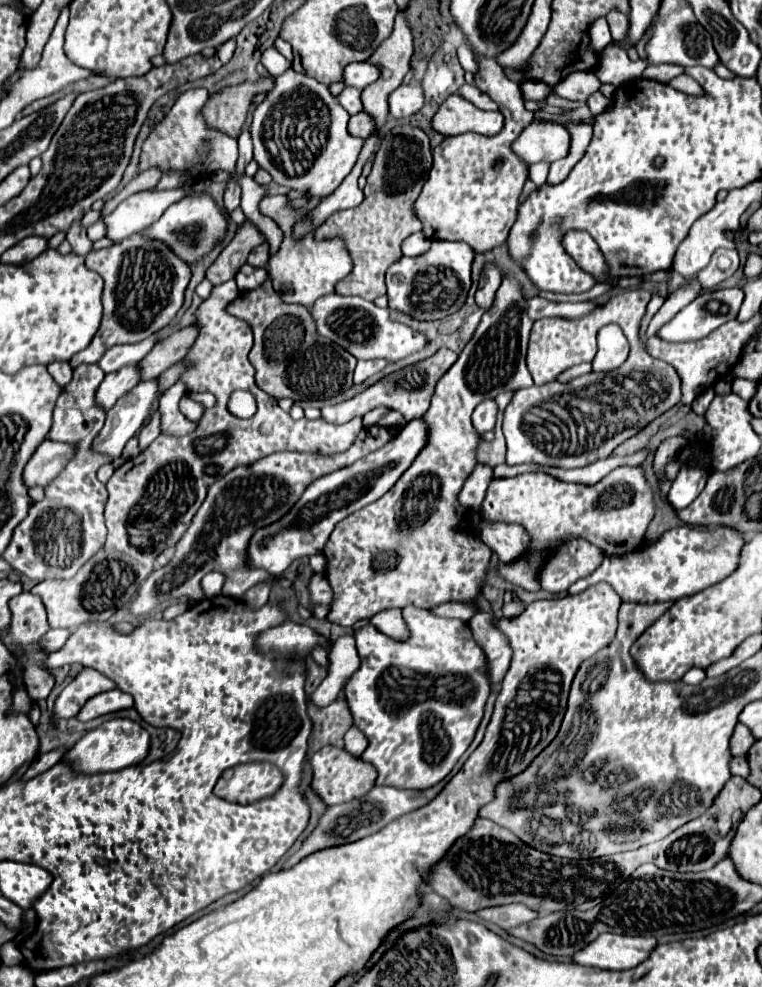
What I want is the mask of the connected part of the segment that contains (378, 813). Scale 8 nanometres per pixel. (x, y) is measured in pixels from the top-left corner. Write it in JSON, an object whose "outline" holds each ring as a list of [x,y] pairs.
{"outline":[[[375,785],[361,799],[355,799],[351,803],[341,803],[341,805],[335,805],[335,807],[329,807],[323,813],[323,817],[319,819],[319,825],[315,827],[315,831],[303,841],[301,849],[285,861],[283,869],[293,867],[303,857],[307,857],[307,855],[311,855],[315,851],[321,851],[321,849],[327,849],[327,847],[345,845],[345,843],[353,843],[353,841],[359,841],[359,839],[363,839],[367,835],[373,835],[375,831],[383,829],[385,825],[389,825],[397,817],[409,813],[409,811],[415,811],[415,809],[419,809],[423,805],[427,805],[437,793],[439,793],[439,785],[435,785],[435,787],[427,789],[427,791],[405,791],[405,789],[389,789],[389,787],[377,787]]]}

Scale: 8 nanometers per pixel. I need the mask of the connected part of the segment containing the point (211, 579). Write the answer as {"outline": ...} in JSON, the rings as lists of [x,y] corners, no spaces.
{"outline":[[[209,573],[203,577],[203,591],[205,591],[205,597],[215,597],[221,593],[221,587],[225,583],[225,577],[221,573]]]}

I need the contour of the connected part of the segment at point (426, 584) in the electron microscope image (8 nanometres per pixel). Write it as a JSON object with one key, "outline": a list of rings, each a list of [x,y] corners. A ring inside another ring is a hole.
{"outline":[[[513,273],[503,275],[501,287],[495,295],[491,309],[487,309],[485,315],[481,317],[479,327],[475,329],[471,341],[465,345],[459,359],[437,381],[431,407],[423,415],[423,419],[429,423],[427,449],[419,453],[411,469],[403,473],[403,477],[383,495],[383,499],[377,499],[375,503],[339,521],[323,551],[329,561],[325,577],[335,591],[335,599],[331,605],[331,613],[327,615],[327,621],[337,623],[341,627],[351,627],[353,623],[361,619],[371,619],[375,613],[383,609],[391,609],[391,607],[403,609],[407,605],[415,605],[421,609],[435,609],[437,605],[449,603],[449,601],[475,605],[475,615],[469,619],[469,627],[473,631],[475,641],[485,649],[485,655],[489,659],[491,683],[503,681],[511,665],[513,651],[511,651],[509,639],[503,637],[503,633],[495,625],[497,623],[495,615],[481,611],[477,605],[477,597],[485,585],[485,577],[489,571],[491,549],[479,539],[477,531],[473,533],[471,529],[463,527],[463,523],[467,521],[469,509],[463,507],[457,497],[459,497],[459,491],[463,489],[463,483],[467,481],[467,477],[473,473],[477,465],[479,433],[471,425],[471,413],[475,405],[479,405],[479,401],[489,399],[489,397],[495,399],[503,391],[517,391],[517,389],[533,385],[531,373],[525,365],[531,325],[533,321],[527,315],[527,299],[523,297],[521,283],[517,281]]]}

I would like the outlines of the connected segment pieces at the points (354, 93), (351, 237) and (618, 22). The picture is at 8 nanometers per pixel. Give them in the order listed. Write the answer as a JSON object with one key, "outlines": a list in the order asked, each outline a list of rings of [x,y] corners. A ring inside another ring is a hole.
{"outlines":[[[[345,87],[345,91],[337,97],[339,103],[347,109],[349,115],[357,115],[363,111],[363,103],[361,103],[361,89],[355,87]]],[[[401,125],[381,141],[381,147],[373,159],[373,169],[363,189],[365,201],[355,209],[335,211],[315,231],[315,239],[341,237],[347,243],[353,259],[353,271],[335,285],[335,293],[357,295],[367,301],[385,295],[385,271],[389,269],[389,265],[403,257],[403,239],[423,229],[421,221],[413,213],[413,203],[419,197],[421,187],[429,177],[429,171],[429,137],[419,127]]],[[[609,13],[607,15],[607,21],[609,21],[609,27],[611,27],[611,35],[613,35],[613,41],[617,43],[625,43],[627,39],[627,29],[629,29],[629,17],[623,15],[623,13]]]]}

